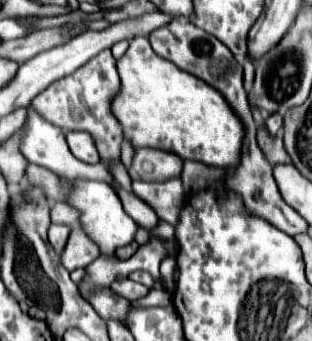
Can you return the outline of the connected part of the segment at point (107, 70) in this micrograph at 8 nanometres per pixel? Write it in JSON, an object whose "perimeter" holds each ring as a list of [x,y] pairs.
{"perimeter":[[[110,49],[100,51],[86,65],[76,69],[72,75],[54,81],[46,91],[34,97],[32,107],[38,109],[50,123],[64,131],[86,131],[94,137],[96,147],[102,155],[102,161],[120,159],[120,143],[124,139],[122,125],[112,113],[112,101],[120,91],[120,75],[116,69],[116,61]]]}

